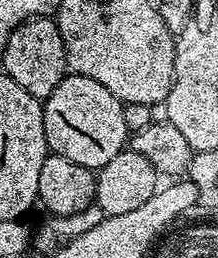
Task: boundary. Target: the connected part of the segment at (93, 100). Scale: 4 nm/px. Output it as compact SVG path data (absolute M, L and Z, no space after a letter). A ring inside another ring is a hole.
M66 75L46 100L45 133L52 155L71 158L79 166L100 170L127 144L127 129L123 118L123 105L114 98L111 90L86 76Z

